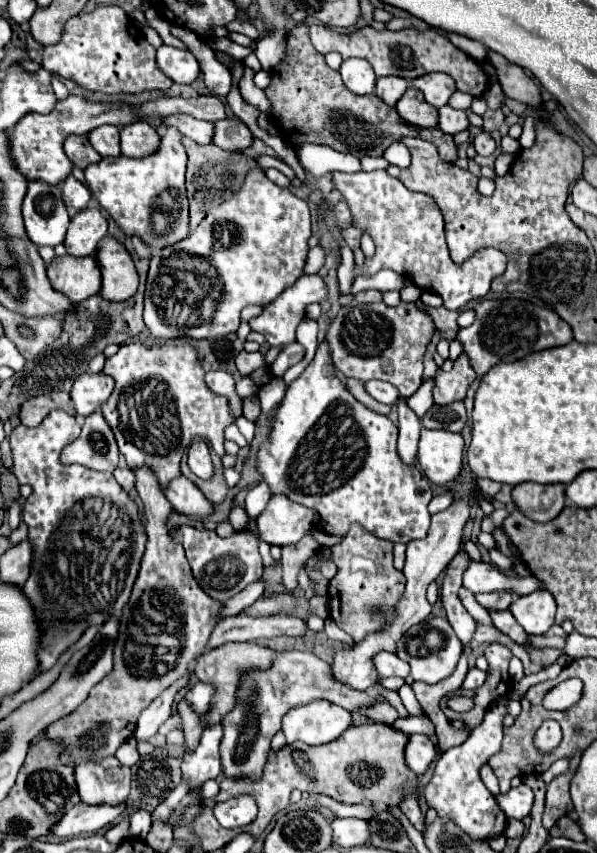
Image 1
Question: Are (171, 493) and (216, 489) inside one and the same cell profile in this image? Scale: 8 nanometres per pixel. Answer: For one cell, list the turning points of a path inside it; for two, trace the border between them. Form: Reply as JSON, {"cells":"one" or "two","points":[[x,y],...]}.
{"cells":"two","points":[[182,475],[186,476],[191,482],[194,482],[199,487],[199,490],[214,504]]}

